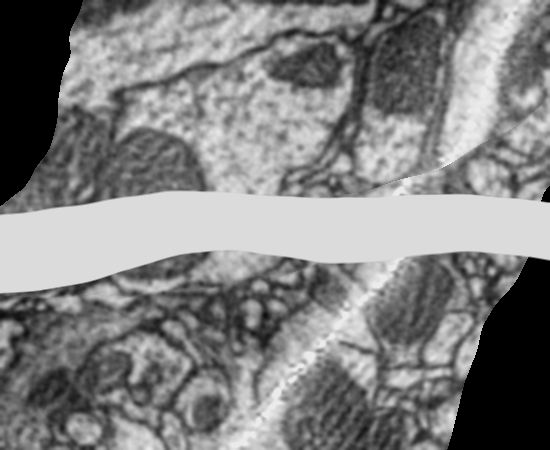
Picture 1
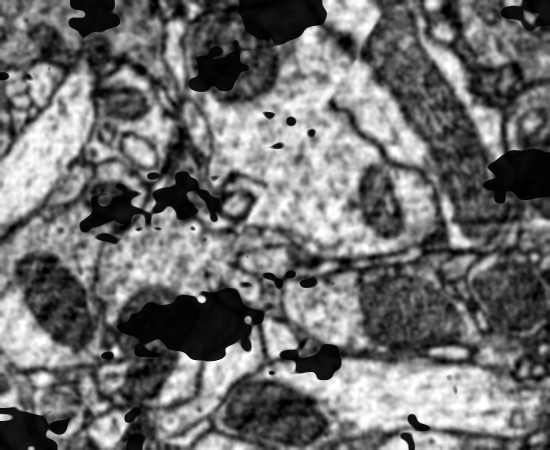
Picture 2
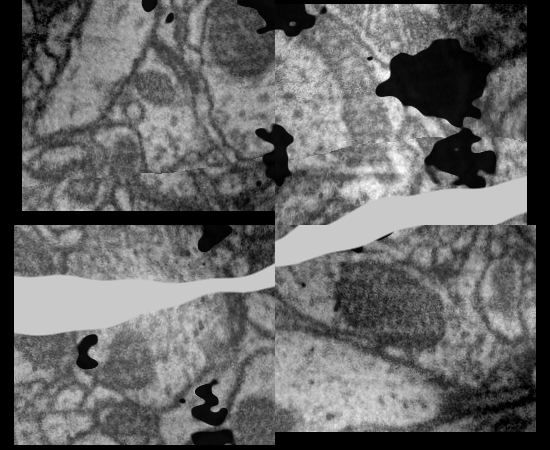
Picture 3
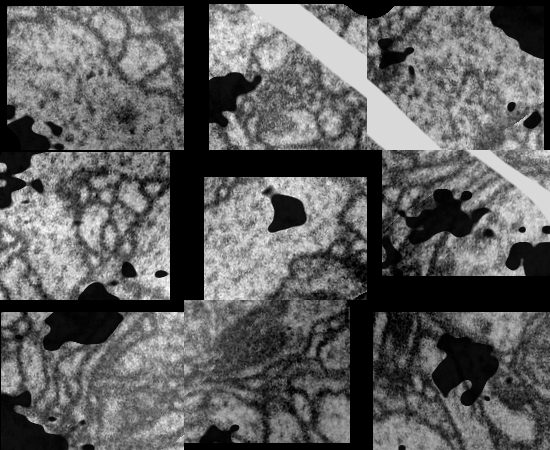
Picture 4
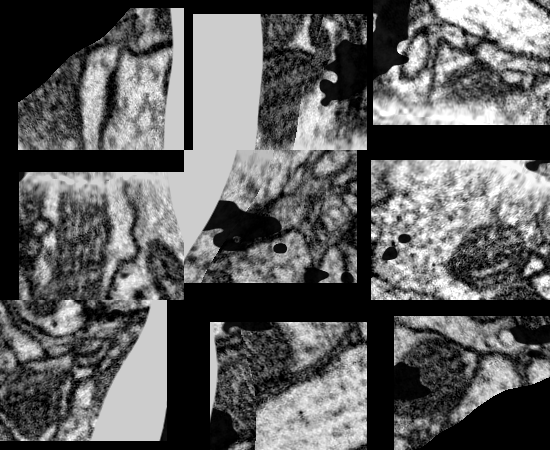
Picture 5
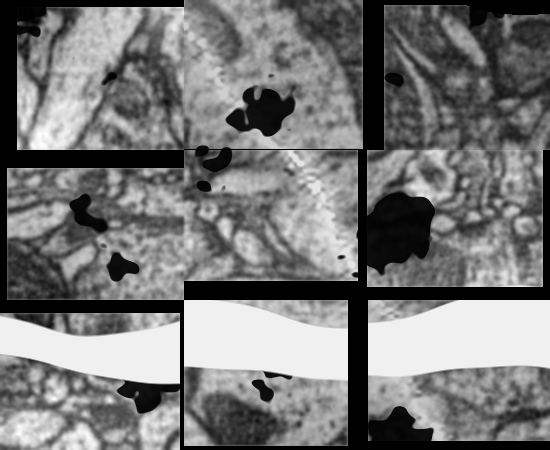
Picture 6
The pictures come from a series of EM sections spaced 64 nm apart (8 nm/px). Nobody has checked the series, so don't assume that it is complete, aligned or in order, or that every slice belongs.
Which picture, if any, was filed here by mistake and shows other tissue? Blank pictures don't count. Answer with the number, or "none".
4

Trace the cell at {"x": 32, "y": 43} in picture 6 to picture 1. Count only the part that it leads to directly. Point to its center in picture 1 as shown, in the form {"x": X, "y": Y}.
{"x": 82, "y": 427}

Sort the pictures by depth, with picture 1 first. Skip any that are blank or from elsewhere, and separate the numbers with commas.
1, 2, 5, 3, 6

